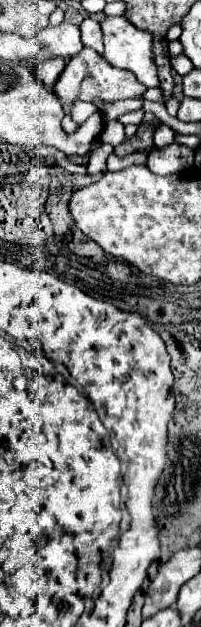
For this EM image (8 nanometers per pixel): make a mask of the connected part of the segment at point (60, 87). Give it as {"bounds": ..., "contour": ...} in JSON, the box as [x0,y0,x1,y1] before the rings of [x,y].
{"bounds":[53,48,145,110],"contour":[[[85,48],[83,52],[79,52],[77,56],[73,56],[67,62],[65,70],[61,72],[59,80],[53,86],[53,92],[59,98],[59,102],[65,106],[65,110],[69,110],[77,100],[91,102],[99,108],[101,104],[107,104],[107,102],[117,102],[117,100],[127,100],[127,98],[143,98],[145,86],[135,78],[135,74],[131,74],[127,70],[113,68],[95,50]]]}

